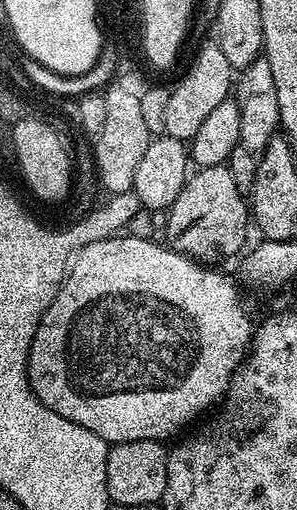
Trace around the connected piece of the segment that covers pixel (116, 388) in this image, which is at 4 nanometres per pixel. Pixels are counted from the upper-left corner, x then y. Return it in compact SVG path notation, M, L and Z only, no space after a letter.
M114 235L102 241L90 241L81 246L72 258L65 275L65 282L58 285L57 294L41 317L39 327L31 339L29 358L27 359L27 375L31 391L55 415L63 415L63 419L71 419L71 423L79 423L79 427L87 427L95 435L99 435L107 443L118 441L159 441L168 442L168 437L176 438L181 428L192 417L197 417L208 405L216 406L225 396L229 382L233 379L238 365L246 356L250 340L255 328L249 322L245 309L241 306L241 297L237 294L239 285L236 280L224 277L217 267L206 267L200 261L193 261L176 253L168 244L156 245L156 240L137 238L130 235Z

